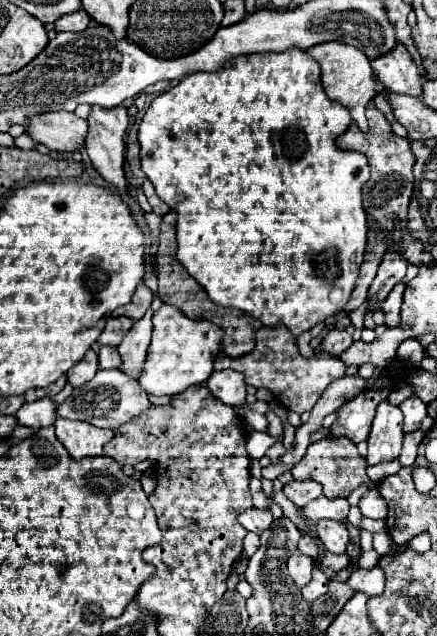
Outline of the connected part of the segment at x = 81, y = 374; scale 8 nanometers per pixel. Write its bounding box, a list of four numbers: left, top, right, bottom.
[66,350,98,386]

